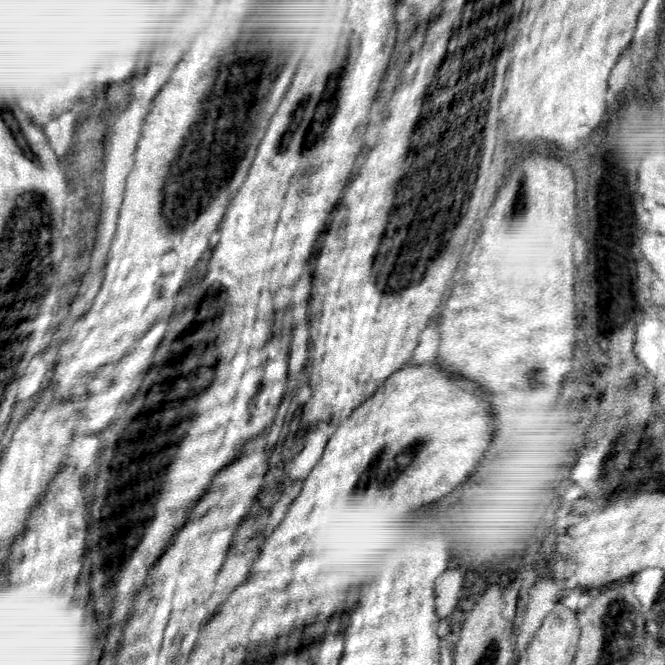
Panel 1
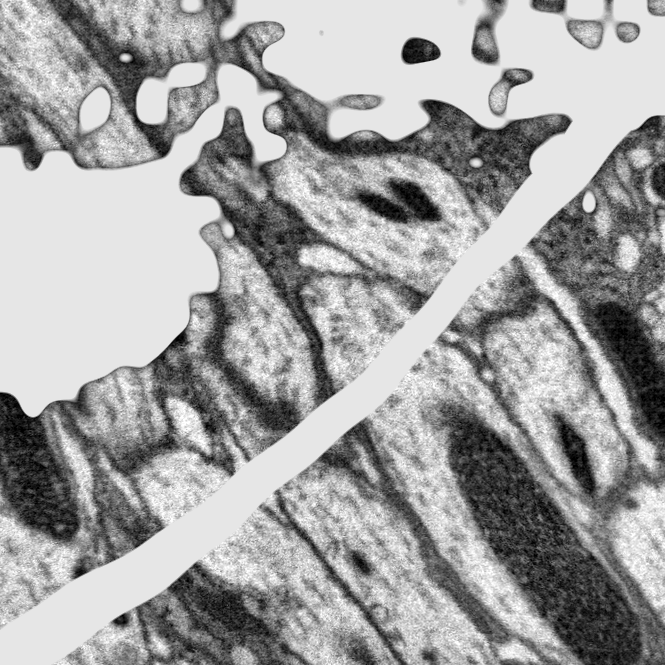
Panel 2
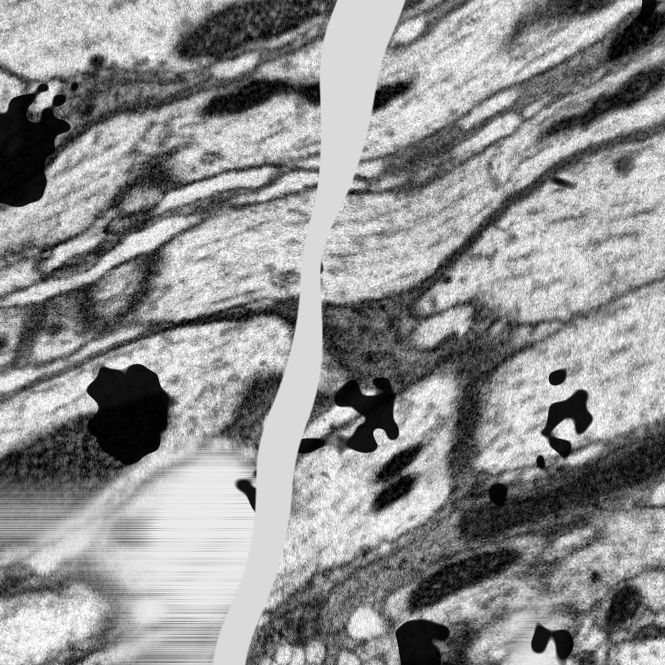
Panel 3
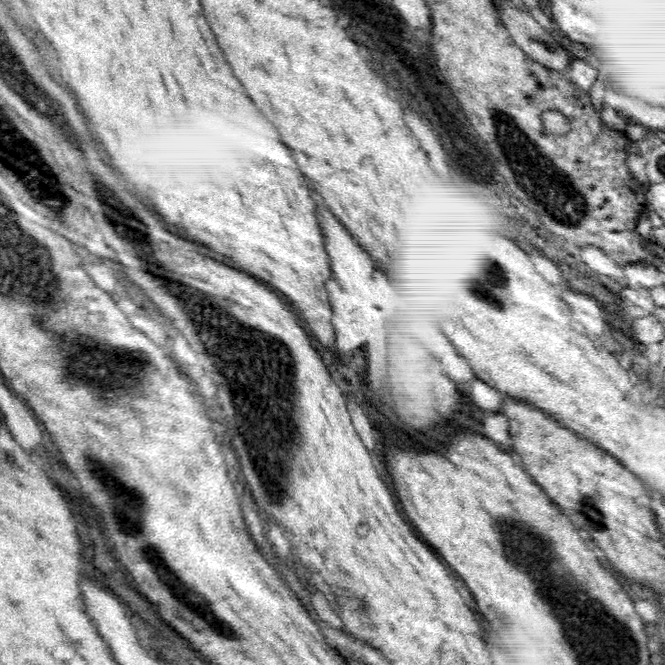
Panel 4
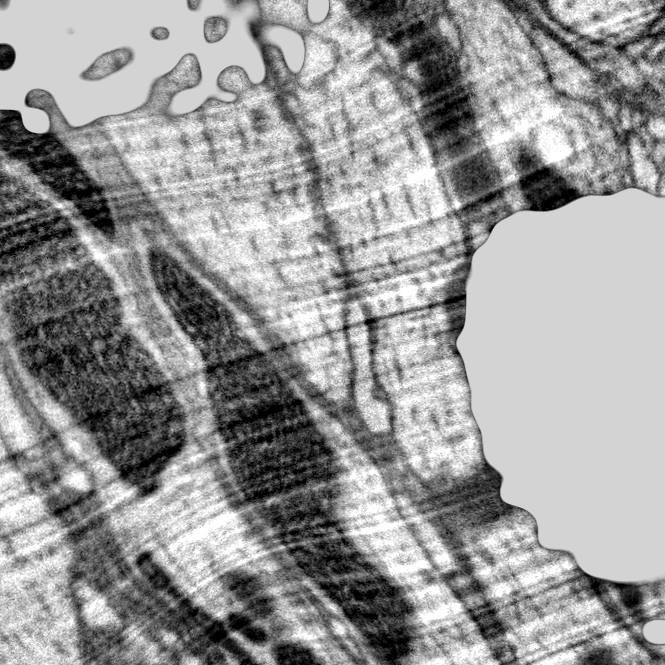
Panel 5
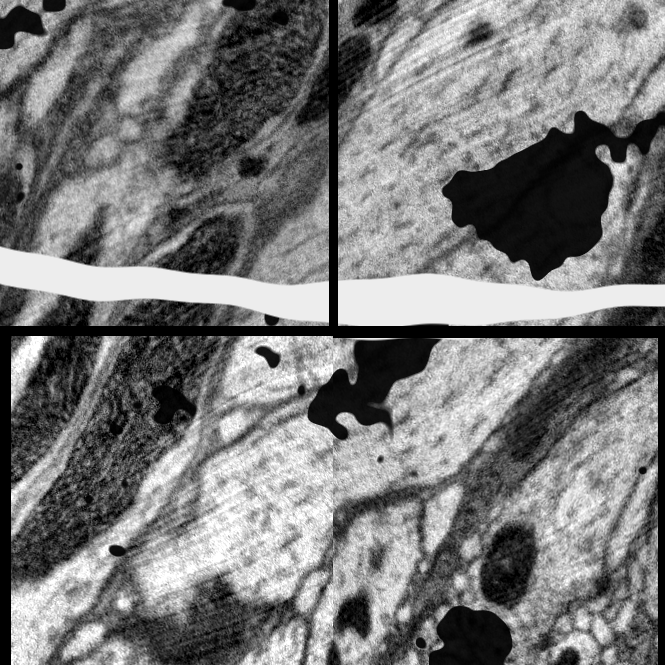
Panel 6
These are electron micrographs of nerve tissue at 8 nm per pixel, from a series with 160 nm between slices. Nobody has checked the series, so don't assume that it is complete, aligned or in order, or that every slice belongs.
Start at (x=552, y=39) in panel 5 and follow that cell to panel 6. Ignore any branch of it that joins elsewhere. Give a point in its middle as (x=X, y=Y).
(x=633, y=523)

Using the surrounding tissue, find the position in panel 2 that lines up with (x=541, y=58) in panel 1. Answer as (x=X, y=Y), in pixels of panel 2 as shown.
(x=632, y=537)

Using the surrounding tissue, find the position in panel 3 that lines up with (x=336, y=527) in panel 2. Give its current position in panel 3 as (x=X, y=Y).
(x=137, y=280)

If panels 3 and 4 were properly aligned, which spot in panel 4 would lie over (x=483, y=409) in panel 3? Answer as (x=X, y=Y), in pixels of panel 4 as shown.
(x=368, y=189)

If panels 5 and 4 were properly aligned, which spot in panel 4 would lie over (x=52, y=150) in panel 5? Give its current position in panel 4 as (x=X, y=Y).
(x=40, y=182)

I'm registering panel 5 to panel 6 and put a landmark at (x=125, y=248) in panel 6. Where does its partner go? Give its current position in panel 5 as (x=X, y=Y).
(x=210, y=499)

